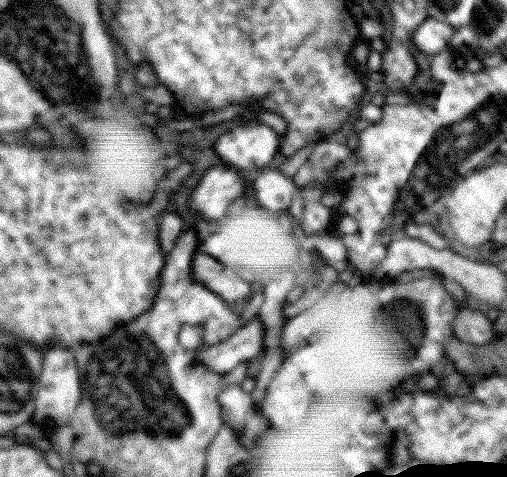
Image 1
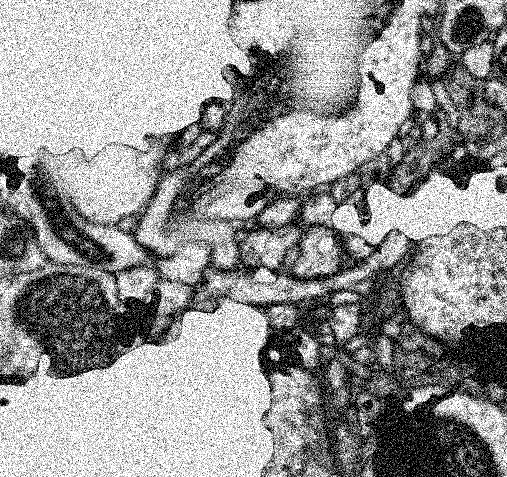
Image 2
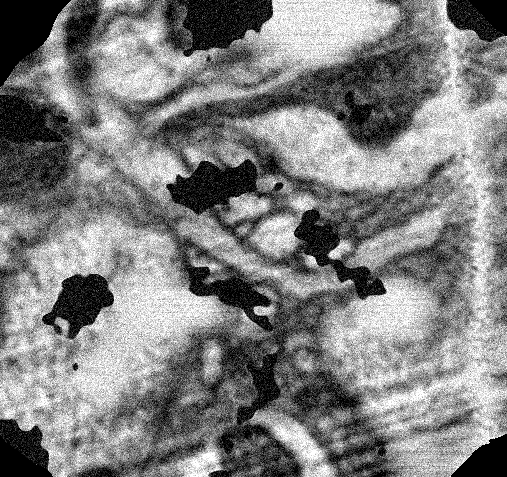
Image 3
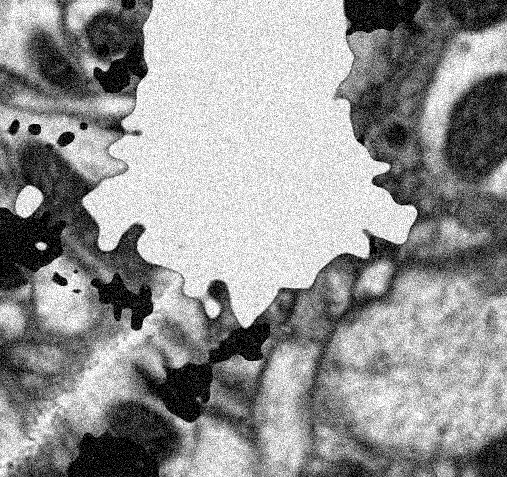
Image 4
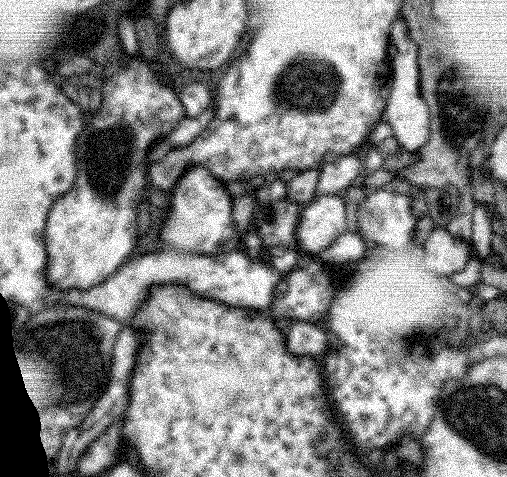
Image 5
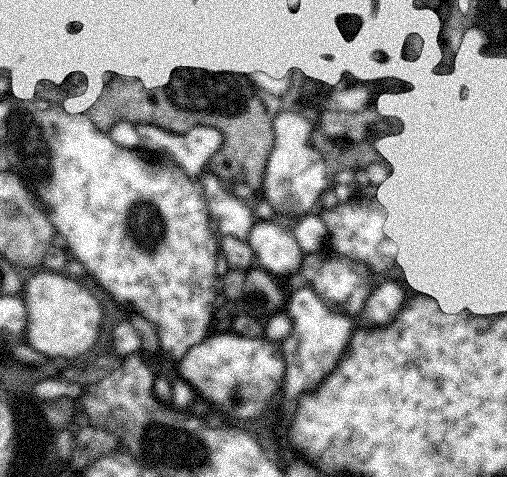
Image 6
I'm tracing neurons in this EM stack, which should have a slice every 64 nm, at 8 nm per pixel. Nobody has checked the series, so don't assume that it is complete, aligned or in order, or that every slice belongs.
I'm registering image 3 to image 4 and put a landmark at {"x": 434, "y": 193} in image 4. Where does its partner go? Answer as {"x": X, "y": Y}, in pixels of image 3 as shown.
{"x": 236, "y": 399}

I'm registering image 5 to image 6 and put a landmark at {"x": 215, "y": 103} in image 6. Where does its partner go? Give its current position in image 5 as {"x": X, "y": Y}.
{"x": 449, "y": 123}

